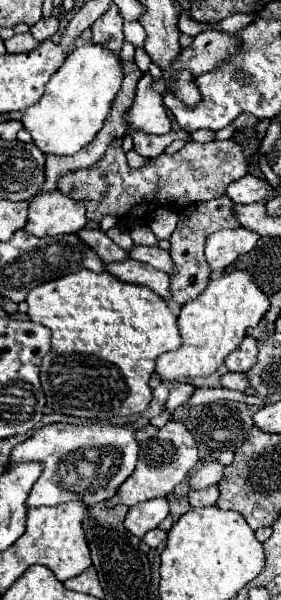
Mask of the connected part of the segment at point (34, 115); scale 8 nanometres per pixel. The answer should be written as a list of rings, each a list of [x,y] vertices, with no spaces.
[[[88,43],[74,49],[62,67],[52,75],[46,85],[44,97],[28,107],[22,125],[32,133],[36,147],[46,155],[72,155],[78,153],[102,129],[112,101],[120,91],[124,79],[122,59],[118,53],[104,45]]]

